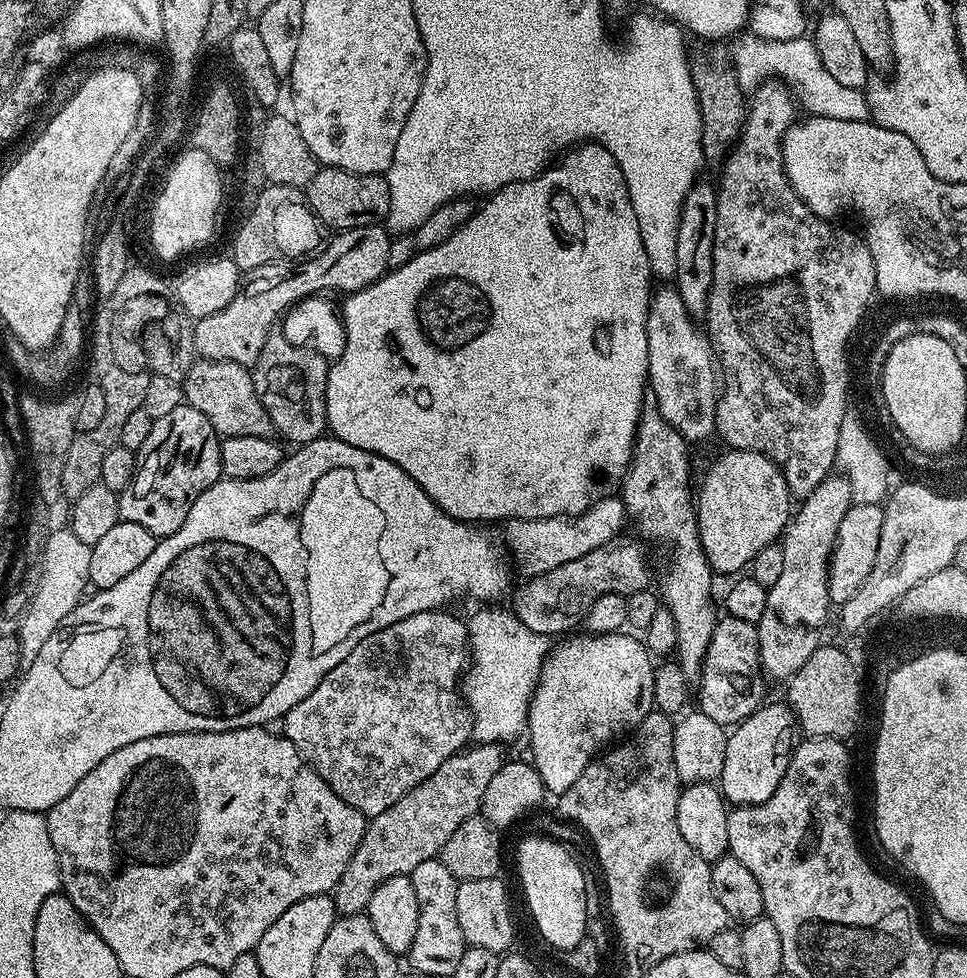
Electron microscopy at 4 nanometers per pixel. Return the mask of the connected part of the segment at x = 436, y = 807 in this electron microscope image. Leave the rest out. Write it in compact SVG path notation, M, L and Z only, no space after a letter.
M479 742L465 747L450 758L446 758L446 762L442 762L442 766L438 766L438 770L434 770L434 774L430 774L430 778L418 782L418 786L414 786L409 792L402 794L402 798L398 798L398 802L394 802L394 806L386 806L386 810L382 810L382 814L371 817L364 829L362 842L358 842L342 878L335 886L334 899L337 913L340 916L361 915L367 909L370 894L374 894L374 890L378 890L378 886L382 886L382 882L386 882L386 878L409 875L414 870L414 866L427 860L437 859L442 846L446 846L446 841L450 839L450 834L454 834L454 830L458 830L458 826L462 826L462 822L466 822L466 818L479 813L482 798L486 794L486 786L490 786L494 774L498 774L498 770L506 763L504 750L498 744Z

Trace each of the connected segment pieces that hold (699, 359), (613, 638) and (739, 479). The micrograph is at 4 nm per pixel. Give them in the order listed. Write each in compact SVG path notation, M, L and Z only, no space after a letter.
M660 286L652 293L652 303L648 306L648 387L652 388L654 395L658 398L658 410L661 411L663 418L689 442L704 440L710 437L716 430L716 400L718 397L718 361L714 355L711 339L703 331L696 329L697 321L689 316L686 306L682 306L682 298L676 292L675 287Z
M620 630L587 634L588 636L572 634L561 639L561 644L557 648L555 645L544 657L532 701L528 704L526 736L532 739L530 763L542 778L545 789L551 795L553 792L553 797L559 798L566 790L570 790L570 786L582 778L582 770L586 770L588 763L597 759L601 749L611 745L621 734L639 726L642 718L653 711L653 657L637 637L635 640L632 636L623 636L624 634Z
M728 448L708 468L704 481L698 486L698 498L695 501L697 526L699 528L700 546L704 548L708 566L713 573L731 577L740 574L751 565L753 558L766 546L777 543L783 537L794 512L794 497L788 491L786 478L780 473L780 465L775 464L757 452Z

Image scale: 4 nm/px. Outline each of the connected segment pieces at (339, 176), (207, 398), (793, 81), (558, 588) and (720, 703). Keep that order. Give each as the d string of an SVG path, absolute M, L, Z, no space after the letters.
M321 167L306 189L308 205L325 229L343 230L365 228L371 224L383 225L390 208L390 186L380 174L358 174L341 168Z
M197 359L182 381L184 398L214 426L221 437L225 436L272 436L274 429L266 406L254 390L251 371L243 364L229 360Z
M753 34L743 36L741 35L735 41L737 44L733 46L732 56L730 55L731 67L734 69L736 81L742 89L755 90L765 82L779 78L795 93L799 103L803 107L804 104L808 107L809 113L826 118L842 118L846 122L869 119L870 109L867 95L859 88L842 86L842 82L838 78L833 78L830 70L826 70L826 66L822 66L822 58L811 39L772 41L763 40Z
M617 538L611 544L598 546L598 550L590 550L590 554L582 554L582 558L533 575L533 580L526 581L517 590L516 597L515 592L511 597L511 607L522 626L545 638L559 637L569 633L579 620L581 623L588 607L602 594L616 592L626 598L632 592L649 587L648 564L644 561L643 550L624 539Z
M721 615L714 626L714 638L710 638L710 646L706 650L702 674L698 681L700 687L698 710L706 714L706 718L714 718L714 722L719 724L725 726L740 724L765 703L764 680L766 681L766 673L760 664L756 625L742 622L742 618Z

